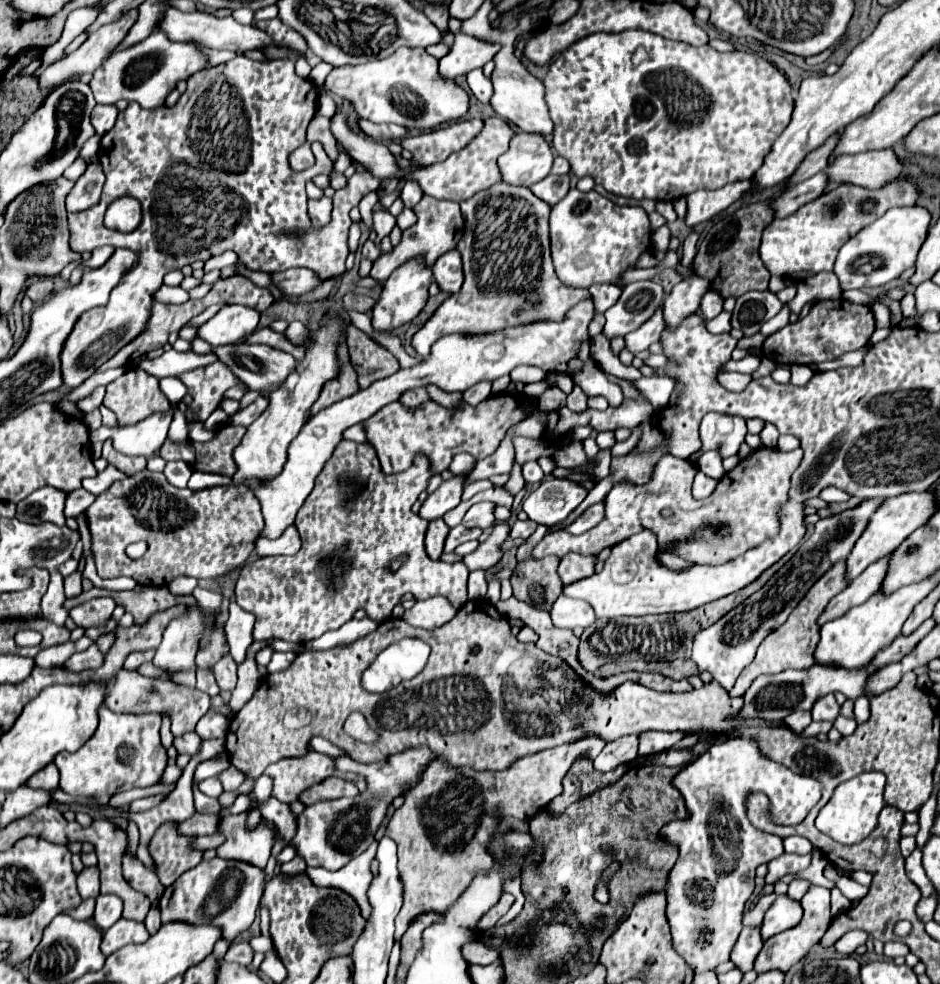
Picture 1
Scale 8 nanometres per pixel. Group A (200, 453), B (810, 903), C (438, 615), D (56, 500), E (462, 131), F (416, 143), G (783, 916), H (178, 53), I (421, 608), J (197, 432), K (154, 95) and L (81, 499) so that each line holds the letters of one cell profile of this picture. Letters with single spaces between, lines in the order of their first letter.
A
B
C I
D
E F
G
H K
J
L

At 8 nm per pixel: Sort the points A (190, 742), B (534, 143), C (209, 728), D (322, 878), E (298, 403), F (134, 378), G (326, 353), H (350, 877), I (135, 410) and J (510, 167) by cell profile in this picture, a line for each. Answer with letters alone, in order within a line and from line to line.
A
B J
C
D H
E G
F I

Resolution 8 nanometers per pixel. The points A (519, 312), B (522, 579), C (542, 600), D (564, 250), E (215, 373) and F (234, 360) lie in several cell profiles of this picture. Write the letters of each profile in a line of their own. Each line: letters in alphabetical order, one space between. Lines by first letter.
A
B C
D
E
F

